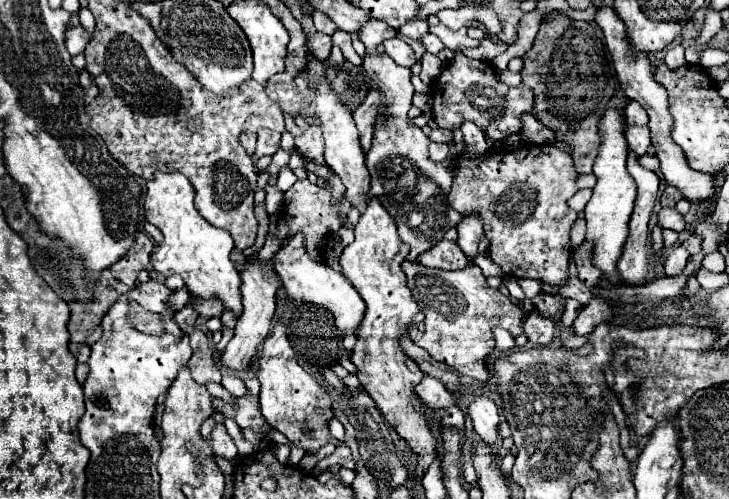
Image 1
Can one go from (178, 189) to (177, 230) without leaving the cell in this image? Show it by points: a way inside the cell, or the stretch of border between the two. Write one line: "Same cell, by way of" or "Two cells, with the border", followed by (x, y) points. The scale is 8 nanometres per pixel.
Same cell, by way of (173, 209)

